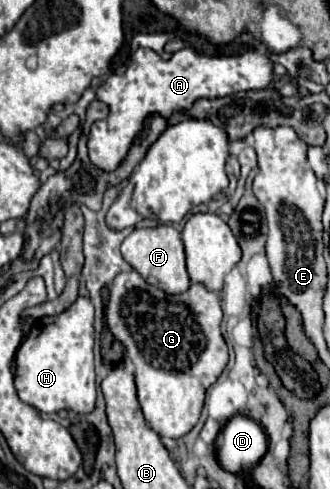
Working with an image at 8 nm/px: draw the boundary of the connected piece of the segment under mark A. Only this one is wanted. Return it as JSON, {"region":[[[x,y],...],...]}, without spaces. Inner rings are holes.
{"region":[[[139,49],[133,55],[133,61],[125,69],[125,73],[111,75],[97,89],[97,99],[103,101],[103,103],[107,103],[109,117],[103,119],[103,121],[93,123],[91,135],[89,135],[89,143],[87,143],[89,145],[89,157],[103,171],[115,171],[121,165],[121,161],[125,159],[125,155],[127,155],[127,151],[131,147],[131,141],[141,131],[143,121],[145,121],[147,115],[159,113],[163,117],[171,117],[173,113],[181,113],[181,111],[189,109],[201,97],[205,97],[205,99],[217,99],[217,97],[233,95],[237,91],[263,89],[263,87],[269,85],[271,79],[273,79],[271,61],[267,59],[267,55],[261,55],[261,53],[255,53],[255,51],[247,51],[247,53],[239,55],[239,57],[209,57],[209,55],[199,55],[193,49],[181,49],[181,51],[173,53],[169,61],[163,61],[155,51],[151,51],[151,49]]]}

